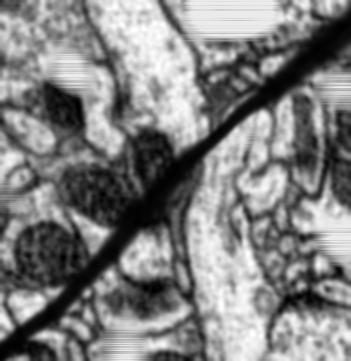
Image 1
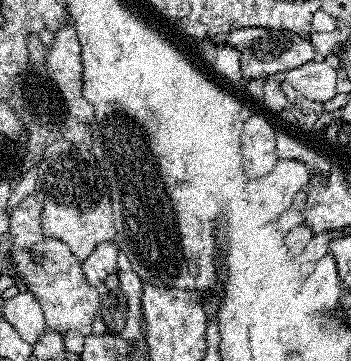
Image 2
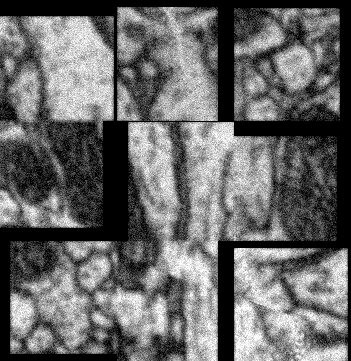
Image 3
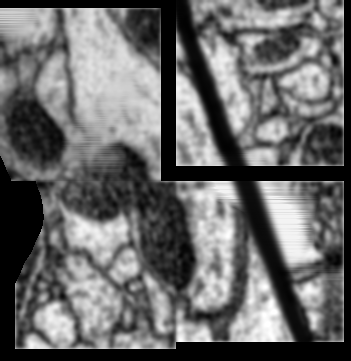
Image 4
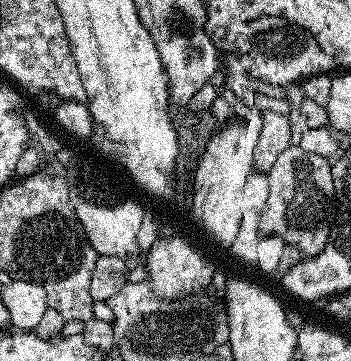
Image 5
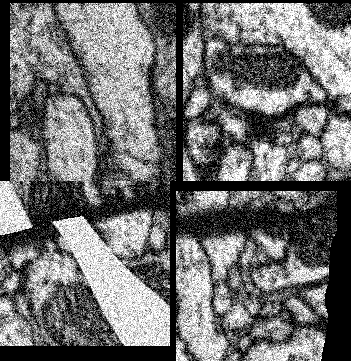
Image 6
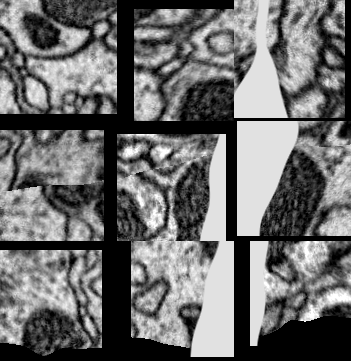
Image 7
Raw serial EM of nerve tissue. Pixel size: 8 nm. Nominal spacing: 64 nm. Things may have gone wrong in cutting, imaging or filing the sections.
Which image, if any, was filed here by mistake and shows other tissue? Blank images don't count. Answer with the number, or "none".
7

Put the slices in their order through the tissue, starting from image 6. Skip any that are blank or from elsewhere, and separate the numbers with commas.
6, 5, 1, 3, 2, 4

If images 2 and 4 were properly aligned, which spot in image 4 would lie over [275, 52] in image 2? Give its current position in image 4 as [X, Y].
[273, 56]

